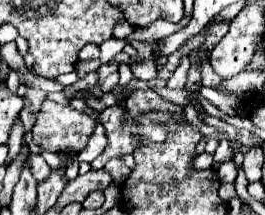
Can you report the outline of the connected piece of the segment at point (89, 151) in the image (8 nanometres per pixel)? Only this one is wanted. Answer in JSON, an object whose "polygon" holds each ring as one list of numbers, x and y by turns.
{"polygon":[[97,123,97,125,95,125,95,131,89,135,89,141,87,141,85,149,79,153,79,161,91,163,91,161,105,149,105,145,107,145,105,131,103,131,103,127]]}

